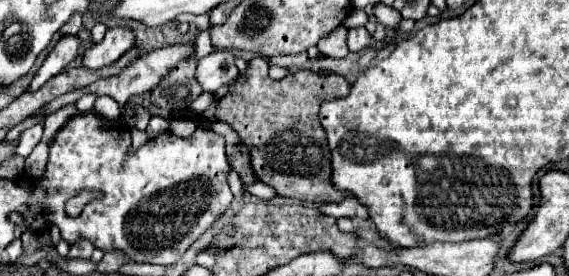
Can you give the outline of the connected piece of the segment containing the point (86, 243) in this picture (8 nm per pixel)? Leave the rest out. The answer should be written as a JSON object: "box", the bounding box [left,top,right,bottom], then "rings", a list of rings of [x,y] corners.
{"box":[68,240,94,258],"rings":[[[78,240],[70,246],[70,252],[68,252],[68,258],[90,258],[94,252],[94,244],[90,240]]]}

